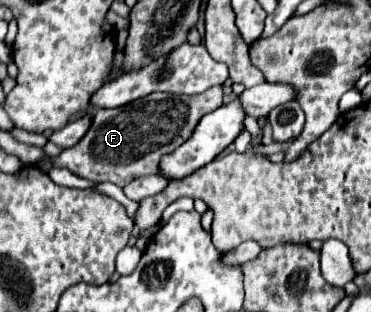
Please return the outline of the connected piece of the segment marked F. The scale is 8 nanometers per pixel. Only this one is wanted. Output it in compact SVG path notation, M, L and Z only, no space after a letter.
M212 87L200 95L150 93L148 97L116 109L98 109L84 139L50 159L54 167L66 167L74 175L124 187L136 177L158 175L160 159L180 147L192 135L198 121L222 105L222 87Z

